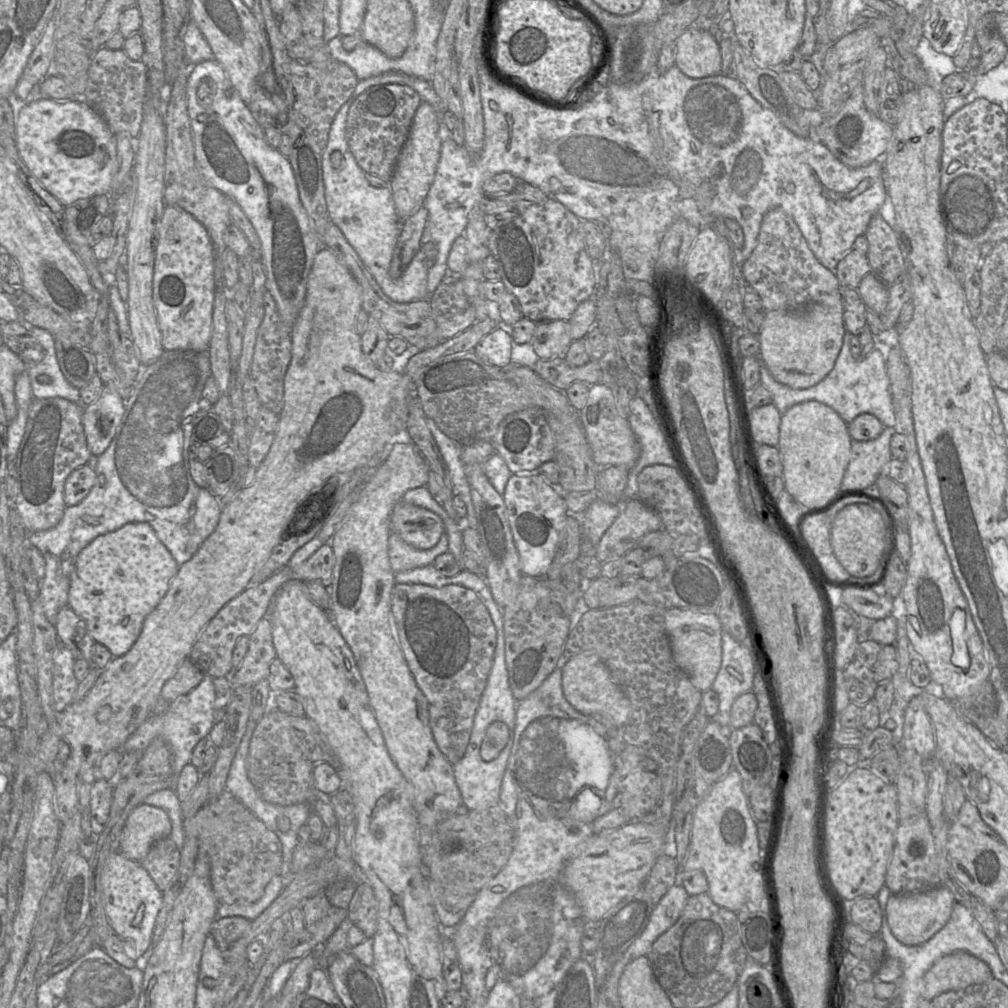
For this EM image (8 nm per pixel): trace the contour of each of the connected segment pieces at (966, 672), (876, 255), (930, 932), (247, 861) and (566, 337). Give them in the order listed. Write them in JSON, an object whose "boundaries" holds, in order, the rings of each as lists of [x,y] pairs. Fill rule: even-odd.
{"boundaries":[[[[911,397],[907,400],[893,400],[895,430],[907,438],[906,461],[911,466],[911,479],[905,486],[908,494],[908,533],[911,542],[911,556],[906,565],[907,577],[900,595],[900,608],[906,617],[906,633],[912,650],[926,663],[931,680],[939,684],[947,700],[954,700],[976,693],[989,678],[990,666],[985,656],[982,639],[973,621],[968,602],[953,573],[951,562],[945,546],[934,523],[925,475],[922,469],[914,432],[914,421],[911,410]]],[[[877,213],[872,217],[864,235],[869,243],[867,258],[871,272],[891,285],[907,272],[898,233]]],[[[940,886],[913,894],[891,894],[886,904],[886,918],[893,936],[903,945],[918,946],[927,942],[948,922],[955,899],[946,887]]],[[[227,790],[209,800],[193,817],[184,818],[183,829],[186,838],[197,838],[198,854],[207,854],[210,860],[211,885],[220,904],[255,903],[271,879],[280,875],[282,845],[279,838]]],[[[569,320],[536,323],[531,344],[539,359],[563,357],[571,342]]]]}

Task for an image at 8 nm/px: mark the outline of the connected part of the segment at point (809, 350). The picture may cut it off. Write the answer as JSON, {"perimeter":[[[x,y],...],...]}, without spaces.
{"perimeter":[[[838,289],[822,295],[802,310],[766,311],[758,334],[759,358],[778,382],[796,389],[810,388],[833,369],[844,333],[843,307]]]}

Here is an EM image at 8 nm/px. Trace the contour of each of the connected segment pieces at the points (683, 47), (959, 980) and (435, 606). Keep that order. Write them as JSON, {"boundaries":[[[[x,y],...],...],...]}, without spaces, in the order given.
{"boundaries":[[[[690,26],[676,39],[675,65],[689,78],[705,78],[721,73],[721,52],[713,36]]],[[[955,952],[936,961],[925,973],[920,998],[932,1001],[948,991],[957,991],[992,979],[985,962],[965,952]]],[[[396,583],[391,592],[391,613],[403,655],[419,689],[428,703],[429,723],[436,745],[446,759],[456,764],[464,755],[474,716],[492,667],[497,632],[481,598],[461,585],[432,587]]]]}

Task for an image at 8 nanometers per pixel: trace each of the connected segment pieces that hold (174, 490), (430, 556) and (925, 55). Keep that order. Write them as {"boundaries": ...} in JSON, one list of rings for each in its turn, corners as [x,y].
{"boundaries":[[[[164,349],[163,354],[155,362],[147,366],[142,366],[142,371],[141,373],[138,374],[136,385],[133,388],[133,391],[130,393],[128,398],[123,399],[125,411],[117,427],[116,433],[108,448],[98,457],[98,462],[95,466],[95,472],[96,472],[95,484],[91,488],[88,495],[75,506],[66,506],[62,519],[54,527],[41,531],[29,532],[29,544],[31,546],[38,548],[45,559],[46,563],[45,576],[43,577],[40,583],[39,599],[41,601],[41,606],[43,608],[45,616],[47,617],[49,622],[52,623],[53,625],[55,623],[58,612],[62,608],[68,606],[67,603],[68,603],[68,592],[70,587],[70,576],[74,567],[74,562],[76,560],[76,557],[80,553],[80,551],[97,536],[115,531],[127,523],[147,522],[153,527],[157,537],[170,551],[170,553],[176,560],[177,564],[182,565],[194,556],[194,554],[197,552],[201,544],[215,530],[223,506],[221,505],[219,499],[216,496],[214,496],[210,492],[210,490],[199,487],[193,481],[189,470],[190,446],[191,444],[196,444],[196,443],[193,443],[191,439],[192,425],[193,425],[192,420],[188,420],[190,417],[184,416],[184,411],[194,398],[194,391],[197,384],[198,369],[195,363],[190,360],[193,359],[193,357],[196,354],[197,353],[192,351]]],[[[393,531],[389,535],[388,555],[390,566],[395,573],[432,565],[438,555],[447,551],[448,538],[446,531],[442,534],[439,542],[428,550],[420,550],[410,546]]],[[[924,36],[919,41],[916,55],[927,74],[927,84],[936,90],[946,76],[957,71],[953,58],[936,52]]]]}

